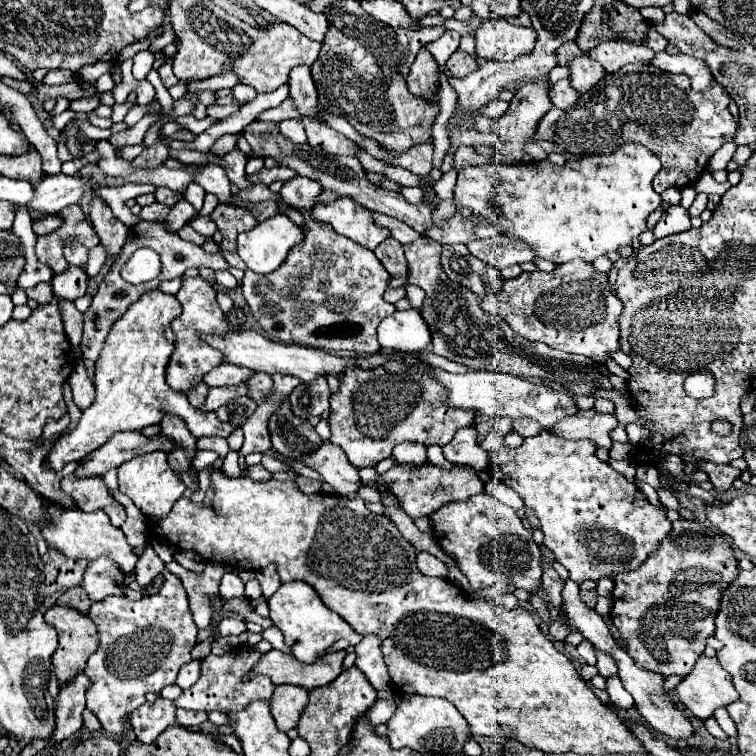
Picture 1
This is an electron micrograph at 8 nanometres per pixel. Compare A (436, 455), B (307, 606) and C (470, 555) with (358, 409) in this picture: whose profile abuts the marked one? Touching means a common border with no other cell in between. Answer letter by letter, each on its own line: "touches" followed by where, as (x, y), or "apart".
A: touches (434, 444)
B: apart
C: apart

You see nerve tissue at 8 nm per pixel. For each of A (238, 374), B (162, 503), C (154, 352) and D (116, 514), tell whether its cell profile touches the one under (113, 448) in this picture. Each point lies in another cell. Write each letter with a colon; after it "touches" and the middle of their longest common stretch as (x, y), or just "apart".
A: apart
B: touches (141, 454)
C: touches (106, 441)
D: touches (86, 477)

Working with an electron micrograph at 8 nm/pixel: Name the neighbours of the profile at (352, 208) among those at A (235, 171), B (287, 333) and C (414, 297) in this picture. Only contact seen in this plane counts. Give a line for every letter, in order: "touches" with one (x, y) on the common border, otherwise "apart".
A: apart
B: touches (336, 232)
C: apart

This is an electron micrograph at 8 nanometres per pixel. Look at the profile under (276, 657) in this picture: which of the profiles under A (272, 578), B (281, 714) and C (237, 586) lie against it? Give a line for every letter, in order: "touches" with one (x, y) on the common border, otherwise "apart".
A: apart
B: touches (293, 685)
C: apart

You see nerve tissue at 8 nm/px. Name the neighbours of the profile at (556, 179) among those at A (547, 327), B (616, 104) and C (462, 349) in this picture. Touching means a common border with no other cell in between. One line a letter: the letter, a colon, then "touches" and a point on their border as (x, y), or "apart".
A: touches (575, 259)
B: touches (646, 149)
C: touches (433, 240)

